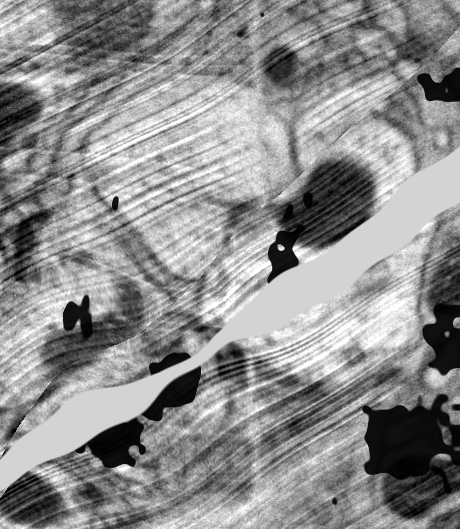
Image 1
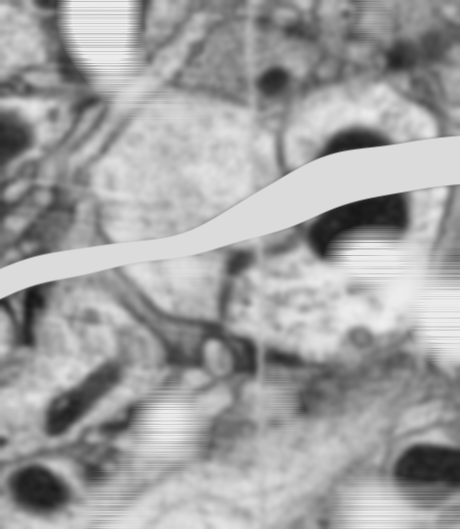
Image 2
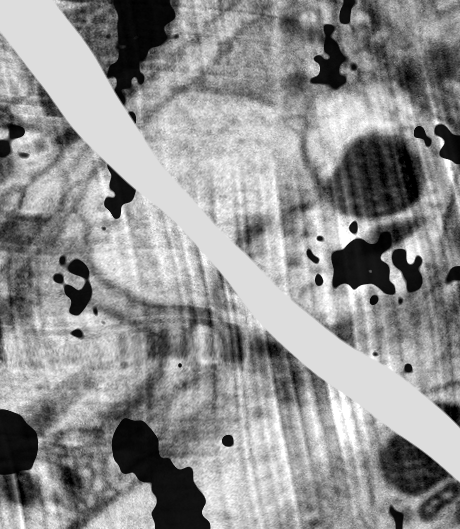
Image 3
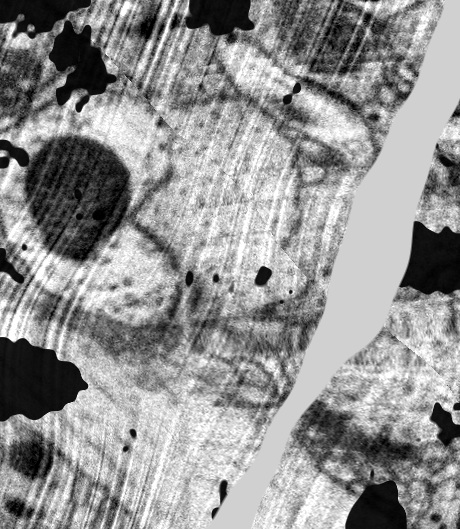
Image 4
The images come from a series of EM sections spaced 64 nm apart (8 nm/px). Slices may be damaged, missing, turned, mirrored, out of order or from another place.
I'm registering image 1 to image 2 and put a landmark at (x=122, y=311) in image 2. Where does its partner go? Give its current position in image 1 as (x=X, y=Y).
(x=123, y=261)

